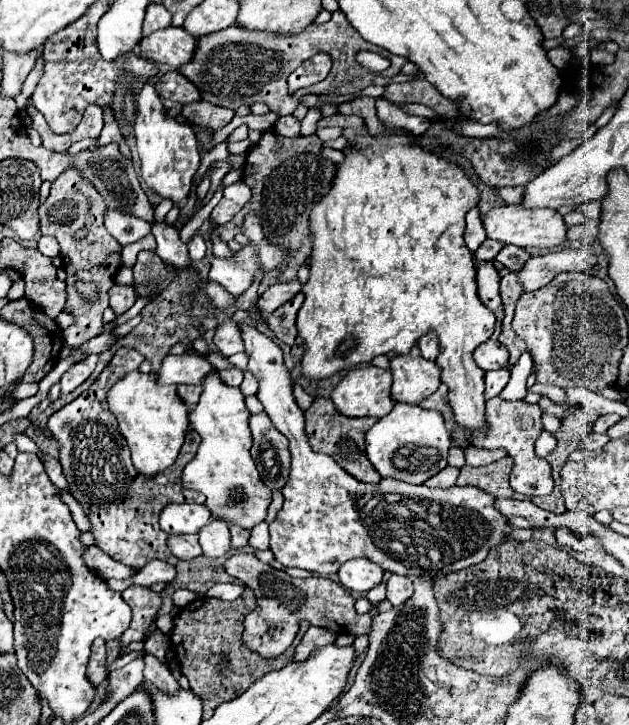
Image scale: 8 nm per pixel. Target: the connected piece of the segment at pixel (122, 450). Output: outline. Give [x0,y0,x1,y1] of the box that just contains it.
[47,348,205,570]

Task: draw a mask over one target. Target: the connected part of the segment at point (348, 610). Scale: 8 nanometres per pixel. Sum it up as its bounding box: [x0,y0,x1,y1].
[223,552,371,658]

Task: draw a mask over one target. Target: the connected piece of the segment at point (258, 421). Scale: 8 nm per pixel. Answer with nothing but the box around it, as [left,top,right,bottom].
[249,412,291,490]

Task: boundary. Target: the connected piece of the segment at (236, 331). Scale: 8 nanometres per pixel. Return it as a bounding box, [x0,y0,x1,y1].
[213,320,243,358]

